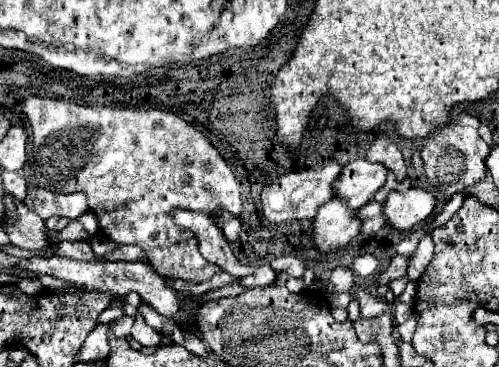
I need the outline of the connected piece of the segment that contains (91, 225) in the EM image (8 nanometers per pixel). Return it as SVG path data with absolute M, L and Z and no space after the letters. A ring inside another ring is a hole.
M86 212L84 216L80 216L80 218L76 218L76 220L84 224L84 228L88 230L90 236L94 236L94 234L100 230L100 224L98 224L98 218L96 218L94 212Z

